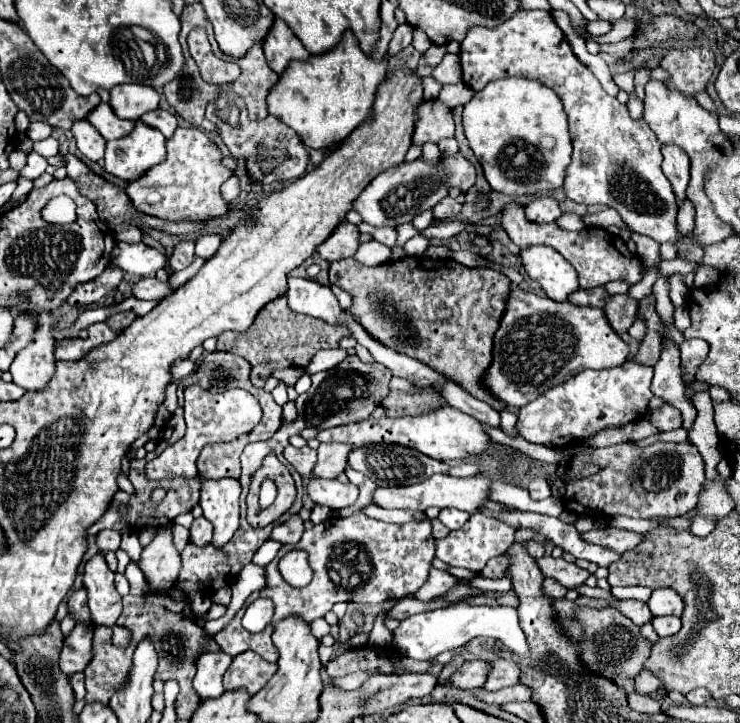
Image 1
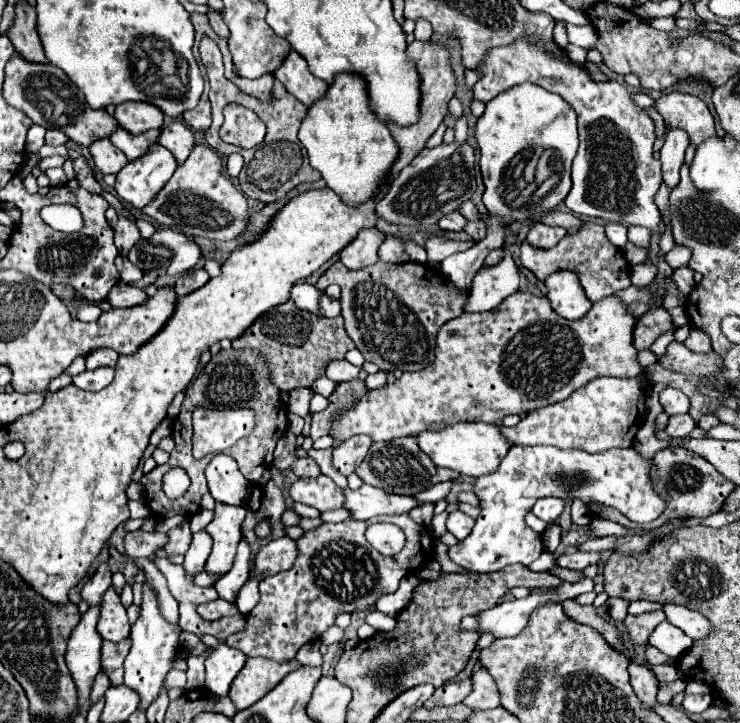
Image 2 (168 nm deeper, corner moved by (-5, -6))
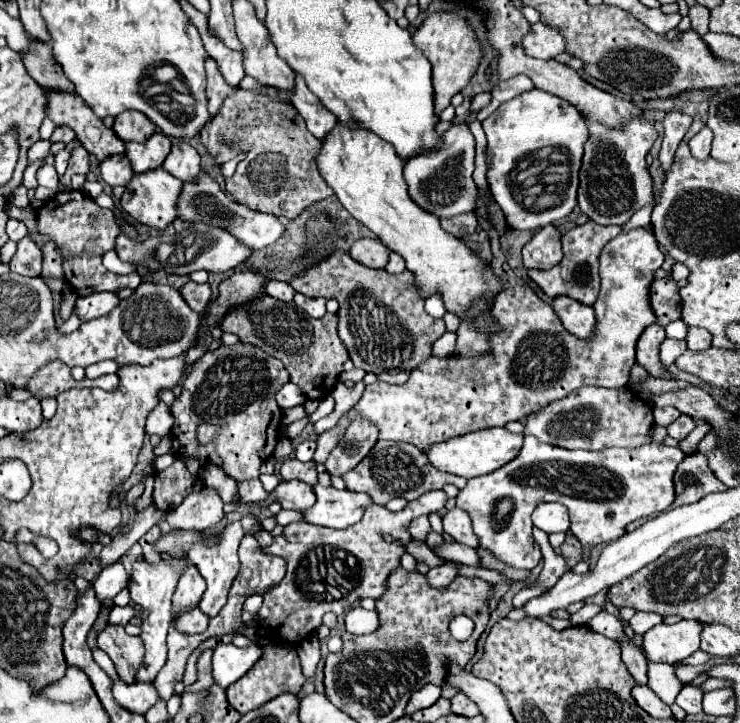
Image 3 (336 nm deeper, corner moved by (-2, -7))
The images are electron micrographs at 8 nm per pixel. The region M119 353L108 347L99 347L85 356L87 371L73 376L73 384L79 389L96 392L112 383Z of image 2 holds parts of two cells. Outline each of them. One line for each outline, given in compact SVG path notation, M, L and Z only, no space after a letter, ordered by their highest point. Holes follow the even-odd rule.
M99 347L85 356L85 367L87 370L95 370L97 367L110 366L115 368L119 353L108 347Z
M110 366L97 367L95 370L87 370L73 376L73 384L79 389L96 392L101 391L112 383L115 376L115 368Z

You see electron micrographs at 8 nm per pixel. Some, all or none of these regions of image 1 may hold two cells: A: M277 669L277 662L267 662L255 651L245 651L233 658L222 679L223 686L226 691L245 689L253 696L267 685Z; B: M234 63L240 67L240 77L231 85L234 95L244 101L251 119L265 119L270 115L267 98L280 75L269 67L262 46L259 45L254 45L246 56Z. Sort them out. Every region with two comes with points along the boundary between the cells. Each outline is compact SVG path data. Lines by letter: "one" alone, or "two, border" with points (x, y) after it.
A: one
B: one

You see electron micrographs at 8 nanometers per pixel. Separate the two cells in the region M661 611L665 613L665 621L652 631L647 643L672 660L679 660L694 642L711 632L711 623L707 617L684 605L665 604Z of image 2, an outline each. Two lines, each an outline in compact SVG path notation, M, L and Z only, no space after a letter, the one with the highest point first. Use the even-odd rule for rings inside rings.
M669 603L661 607L665 613L665 620L684 633L694 642L706 637L711 632L711 623L702 613L688 609L684 605Z
M665 620L648 636L647 643L660 650L664 656L677 661L680 656L687 653L694 641L684 631Z

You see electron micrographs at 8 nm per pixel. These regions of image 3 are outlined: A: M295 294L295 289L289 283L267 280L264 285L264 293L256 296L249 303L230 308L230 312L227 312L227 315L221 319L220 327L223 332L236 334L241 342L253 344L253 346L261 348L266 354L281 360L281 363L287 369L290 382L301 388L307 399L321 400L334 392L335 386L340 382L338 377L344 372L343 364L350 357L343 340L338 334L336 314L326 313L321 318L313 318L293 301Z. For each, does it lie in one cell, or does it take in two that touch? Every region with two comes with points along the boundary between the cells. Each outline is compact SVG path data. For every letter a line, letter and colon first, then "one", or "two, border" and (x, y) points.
A: two, border (263, 293), (282, 301), (292, 301)

